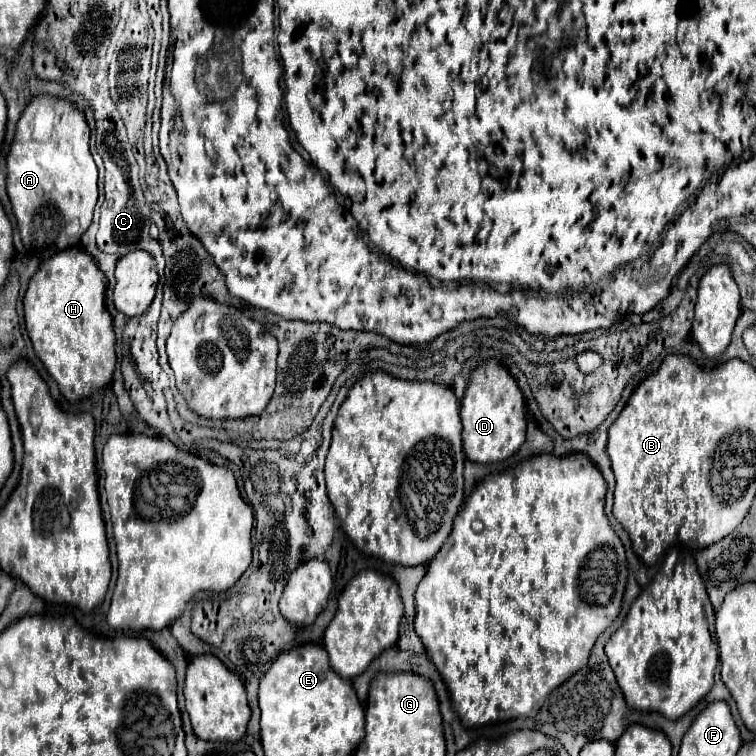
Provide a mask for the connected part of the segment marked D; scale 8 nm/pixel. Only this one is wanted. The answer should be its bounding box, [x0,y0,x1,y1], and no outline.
[461,361,525,463]

